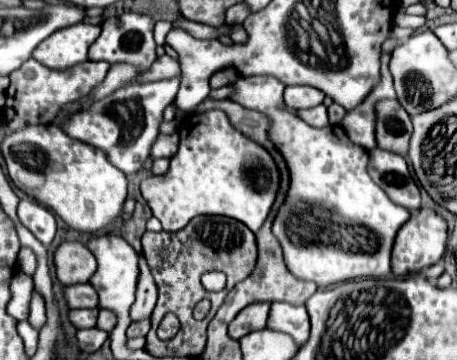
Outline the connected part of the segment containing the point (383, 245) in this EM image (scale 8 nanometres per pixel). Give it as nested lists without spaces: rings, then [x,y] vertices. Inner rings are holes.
[[[239,77],[231,87],[233,87],[233,95],[229,97],[231,101],[243,105],[245,109],[255,109],[265,117],[271,117],[271,131],[269,131],[271,143],[283,155],[289,169],[289,191],[273,221],[273,235],[283,247],[283,259],[287,271],[303,281],[313,281],[317,287],[329,287],[333,283],[341,283],[355,277],[391,275],[391,247],[399,227],[409,219],[409,211],[403,209],[401,205],[395,205],[383,193],[383,189],[369,177],[367,173],[369,153],[363,147],[351,143],[345,137],[345,131],[337,125],[327,125],[317,129],[301,121],[297,115],[283,111],[281,105],[283,105],[285,87],[275,77]],[[313,207],[331,211],[331,215],[337,215],[339,219],[335,219],[335,223],[331,223],[329,229],[327,219],[323,219],[321,223],[319,219],[313,219],[313,211],[311,211]]]

